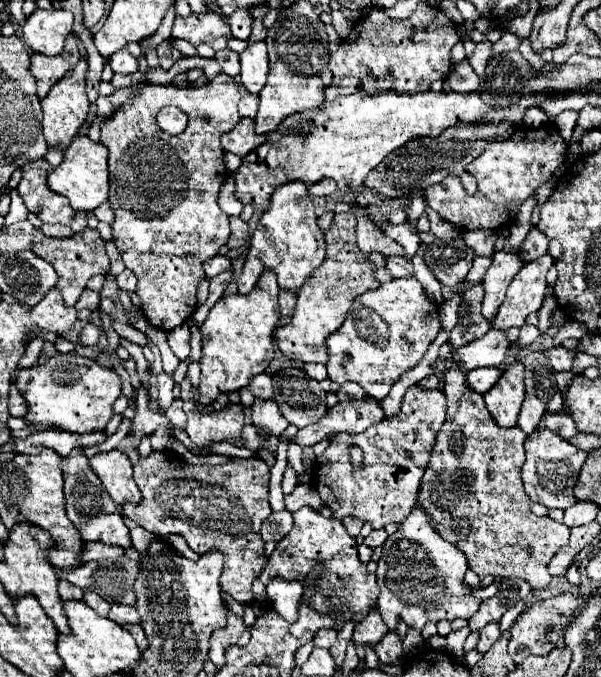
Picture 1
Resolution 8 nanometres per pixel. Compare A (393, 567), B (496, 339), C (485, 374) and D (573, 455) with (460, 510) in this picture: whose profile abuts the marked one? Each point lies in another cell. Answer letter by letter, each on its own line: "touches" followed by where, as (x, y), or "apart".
A: touches (441, 537)
B: touches (461, 368)
C: touches (470, 386)
D: touches (521, 470)

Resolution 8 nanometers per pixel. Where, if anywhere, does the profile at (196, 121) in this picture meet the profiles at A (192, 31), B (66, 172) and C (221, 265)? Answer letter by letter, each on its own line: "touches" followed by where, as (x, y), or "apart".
A: apart
B: touches (108, 169)
C: touches (203, 263)

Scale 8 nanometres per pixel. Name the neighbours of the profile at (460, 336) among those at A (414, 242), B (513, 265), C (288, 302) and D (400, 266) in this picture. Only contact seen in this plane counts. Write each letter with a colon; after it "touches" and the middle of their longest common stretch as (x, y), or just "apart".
A: apart
B: touches (480, 307)
C: apart
D: apart

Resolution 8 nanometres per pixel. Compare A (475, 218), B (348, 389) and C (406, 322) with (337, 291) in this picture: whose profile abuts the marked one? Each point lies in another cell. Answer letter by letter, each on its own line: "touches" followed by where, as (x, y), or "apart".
A: apart
B: apart
C: touches (344, 320)

